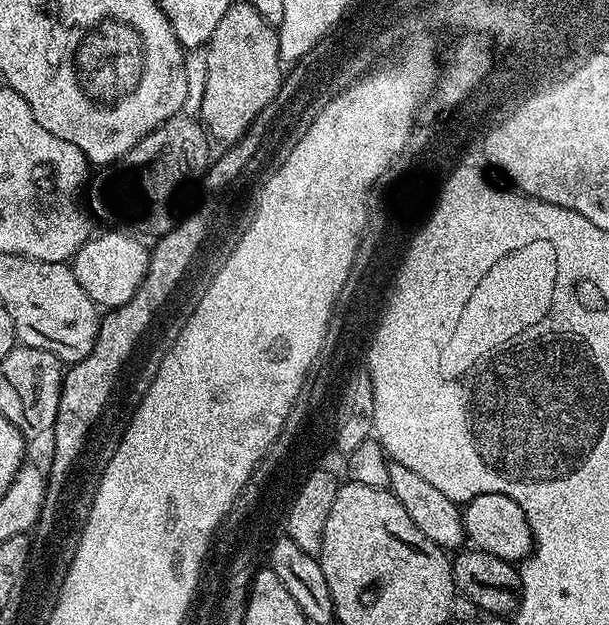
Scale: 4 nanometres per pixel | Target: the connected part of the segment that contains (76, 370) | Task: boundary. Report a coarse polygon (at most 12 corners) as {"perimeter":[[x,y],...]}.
{"perimeter":[[187,214],[150,251],[144,281],[107,310],[92,353],[62,376],[52,430],[74,459],[118,374],[202,235]]}

